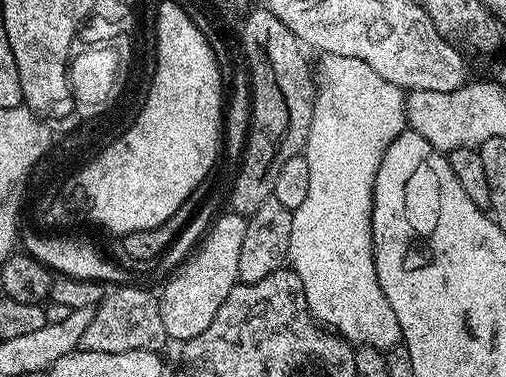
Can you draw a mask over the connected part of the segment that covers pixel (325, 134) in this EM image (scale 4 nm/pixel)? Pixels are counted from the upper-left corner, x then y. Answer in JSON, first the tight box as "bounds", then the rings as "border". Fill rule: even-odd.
{"bounds":[287,55,408,350],"border":[[[324,55],[322,60],[323,65],[317,68],[319,77],[315,93],[315,109],[305,149],[309,166],[309,192],[300,208],[291,213],[293,234],[289,234],[289,250],[287,251],[289,267],[301,278],[303,297],[307,299],[307,308],[322,327],[334,332],[336,336],[342,336],[344,341],[350,342],[352,345],[386,350],[392,348],[394,344],[400,343],[403,335],[401,334],[401,322],[397,322],[397,314],[393,314],[393,306],[389,306],[389,298],[385,298],[385,294],[377,282],[377,270],[373,262],[373,246],[371,245],[371,203],[373,202],[377,170],[381,166],[381,158],[385,158],[385,150],[389,150],[389,146],[401,133],[408,131],[407,98],[404,89],[393,86],[393,82],[385,82],[385,78],[381,78],[381,74],[377,74],[377,70],[373,70],[373,66],[369,66],[369,62],[361,62],[361,58]]]}

